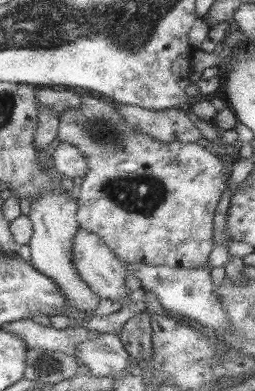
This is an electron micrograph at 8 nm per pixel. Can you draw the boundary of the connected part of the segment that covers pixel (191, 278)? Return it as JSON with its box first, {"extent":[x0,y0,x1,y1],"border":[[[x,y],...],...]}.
{"extent":[121,262,231,334],"border":[[[121,262],[124,266],[124,272],[133,273],[145,291],[150,291],[154,299],[160,303],[163,309],[178,315],[184,315],[189,319],[201,324],[206,325],[206,328],[212,330],[219,330],[228,334],[231,331],[230,324],[224,316],[224,310],[220,306],[218,296],[214,294],[214,285],[211,282],[209,269],[184,269],[173,268],[166,265],[156,265],[150,267],[144,263],[125,263]]]}

